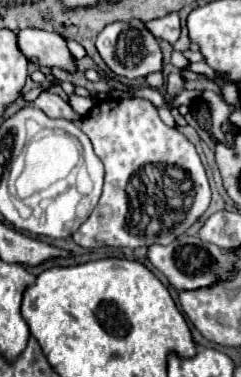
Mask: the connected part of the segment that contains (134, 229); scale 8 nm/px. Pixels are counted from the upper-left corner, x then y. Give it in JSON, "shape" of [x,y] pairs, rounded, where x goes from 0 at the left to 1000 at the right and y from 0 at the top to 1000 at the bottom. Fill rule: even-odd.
{"shape":[[[477,260],[402,271],[378,297],[336,318],[336,345],[369,361],[394,408],[436,435],[436,488],[402,552],[303,615],[311,647],[344,658],[618,658],[635,647],[710,647],[751,621],[768,621],[867,552],[876,504],[809,387],[743,345],[676,329],[651,286],[618,265]]]}

